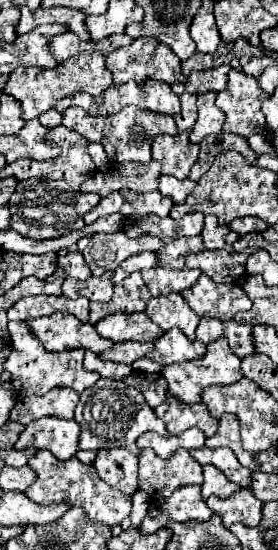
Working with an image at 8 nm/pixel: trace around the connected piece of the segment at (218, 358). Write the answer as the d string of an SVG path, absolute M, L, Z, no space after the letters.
M216 339L214 343L210 343L208 351L202 359L166 365L162 369L162 375L168 381L168 391L174 393L184 403L198 403L202 391L210 385L230 385L230 383L236 383L242 379L240 359L230 351L230 345L226 343L226 339Z

